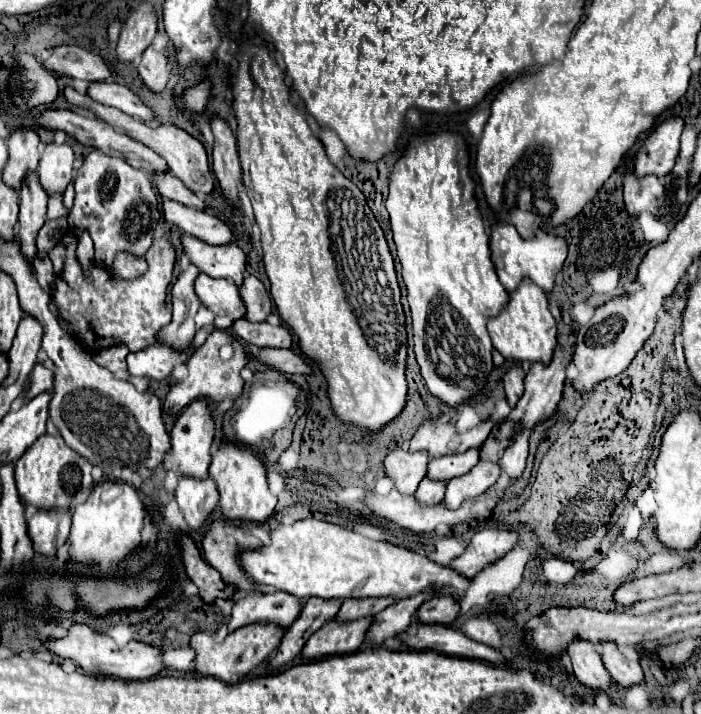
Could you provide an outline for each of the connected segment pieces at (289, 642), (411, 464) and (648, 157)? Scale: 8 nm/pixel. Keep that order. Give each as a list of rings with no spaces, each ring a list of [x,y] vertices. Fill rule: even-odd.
[[[309,598],[297,620],[287,628],[279,648],[269,658],[269,668],[277,670],[285,664],[289,664],[303,648],[303,644],[309,640],[313,632],[317,632],[327,620],[331,620],[341,606],[341,600],[321,600],[321,598]]]
[[[393,450],[385,458],[385,472],[395,482],[395,488],[401,494],[413,494],[419,482],[425,478],[429,456],[427,452],[407,452],[407,450]]]
[[[681,118],[665,120],[661,126],[653,130],[643,142],[643,148],[637,152],[635,160],[635,176],[667,176],[673,170],[675,158],[679,154],[679,136],[683,132]]]

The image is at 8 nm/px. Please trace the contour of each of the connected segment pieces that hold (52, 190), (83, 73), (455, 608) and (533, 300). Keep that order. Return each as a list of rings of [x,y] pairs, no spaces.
[[[47,144],[39,162],[39,180],[49,196],[63,194],[71,182],[73,150],[69,144]]]
[[[79,46],[51,48],[51,56],[43,62],[43,66],[55,74],[69,76],[73,89],[81,94],[86,94],[89,84],[95,80],[105,80],[111,76],[101,56]]]
[[[433,596],[425,600],[417,612],[415,618],[421,624],[451,624],[459,612],[459,602],[449,596]]]
[[[523,280],[519,288],[509,296],[507,308],[487,322],[487,330],[493,340],[493,346],[503,354],[505,360],[511,362],[519,360],[529,364],[549,364],[557,346],[557,322],[549,312],[547,294],[529,280]]]

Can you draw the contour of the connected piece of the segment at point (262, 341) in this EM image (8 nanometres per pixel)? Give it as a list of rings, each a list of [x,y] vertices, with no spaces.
[[[243,318],[235,320],[231,330],[235,336],[245,340],[247,344],[253,344],[259,348],[289,348],[293,340],[285,326],[271,326],[267,322],[255,324]]]

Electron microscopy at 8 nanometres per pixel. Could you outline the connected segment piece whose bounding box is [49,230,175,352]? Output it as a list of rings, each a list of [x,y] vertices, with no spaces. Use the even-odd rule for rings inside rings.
[[[63,232],[57,246],[49,252],[49,258],[55,266],[55,288],[53,288],[53,302],[59,308],[59,314],[71,324],[71,332],[85,342],[85,346],[95,352],[99,348],[107,348],[113,344],[125,344],[129,350],[137,352],[143,348],[149,348],[155,344],[155,334],[157,330],[161,330],[165,324],[171,322],[171,310],[167,306],[167,286],[171,282],[173,276],[173,262],[175,262],[175,248],[161,238],[159,242],[155,242],[149,252],[147,252],[147,264],[149,270],[135,280],[113,280],[111,272],[99,266],[91,268],[91,276],[85,278],[81,274],[81,266],[75,258],[75,248],[77,248],[77,236],[73,236],[73,232]]]

